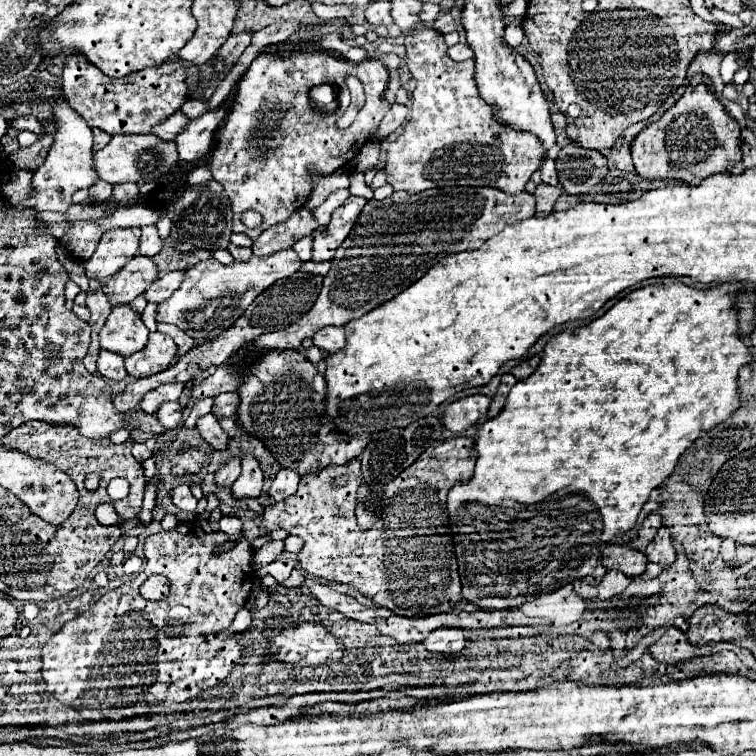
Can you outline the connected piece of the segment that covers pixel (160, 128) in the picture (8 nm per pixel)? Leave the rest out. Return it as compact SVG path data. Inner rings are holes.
M178 111L178 113L174 113L174 115L170 115L164 123L160 123L160 125L156 125L154 129L152 129L152 133L154 135L158 135L160 139L164 139L164 141L174 141L176 139L176 135L182 131L182 129L186 129L188 127L188 123L190 123L190 119L182 113L182 111Z

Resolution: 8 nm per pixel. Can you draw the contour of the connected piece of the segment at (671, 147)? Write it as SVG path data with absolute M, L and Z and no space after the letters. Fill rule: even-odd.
M700 75L690 81L690 87L682 95L682 99L678 99L658 121L648 123L636 135L630 149L632 149L634 167L642 179L672 179L672 181L684 181L686 185L698 185L706 177L716 173L726 173L730 167L742 161L740 127L724 111L724 105L714 97L712 89L706 85L706 81Z

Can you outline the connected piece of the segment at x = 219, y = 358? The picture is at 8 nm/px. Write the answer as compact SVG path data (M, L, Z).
M294 273L290 279L282 279L282 281L276 281L272 287L268 287L266 291L262 291L252 303L250 307L244 311L244 315L228 329L224 331L220 337L216 337L214 341L208 341L204 345L198 345L194 347L192 351L188 351L176 365L152 375L152 377L144 377L144 379L136 379L134 383L128 383L126 389L122 393L118 393L114 397L114 407L116 411L130 411L134 409L140 399L146 395L146 391L154 389L156 385L160 383L176 383L176 381L182 381L186 383L188 379L194 379L196 377L196 371L198 369L206 369L210 365L222 365L226 363L240 347L248 345L252 339L256 339L258 335L262 333L270 333L270 331L278 331L280 327L288 327L292 323L296 323L302 315L306 315L310 311L310 307L314 305L318 293L320 293L320 287L322 287L322 275L312 275L312 273Z

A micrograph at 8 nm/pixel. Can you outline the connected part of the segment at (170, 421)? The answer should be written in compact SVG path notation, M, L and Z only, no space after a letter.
M168 401L168 403L162 403L156 411L156 417L158 421L162 423L162 427L166 429L174 429L180 425L180 419L182 419L182 407L180 403L176 401Z

